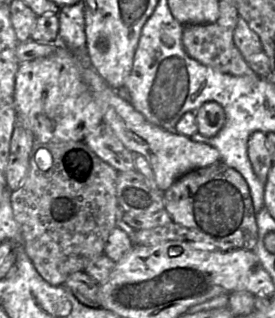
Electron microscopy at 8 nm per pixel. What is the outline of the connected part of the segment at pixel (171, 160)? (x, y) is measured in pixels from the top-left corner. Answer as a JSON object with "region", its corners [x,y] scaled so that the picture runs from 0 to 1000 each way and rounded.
{"region":[[[396,274],[367,289],[367,336],[371,396],[404,415],[458,469],[509,484],[531,500],[556,538],[571,588],[589,607],[600,607],[644,563],[676,544],[760,525],[804,506],[804,491],[782,465],[753,453],[702,447],[673,428],[600,412],[542,387]]]}

